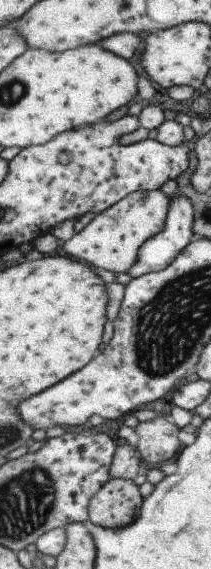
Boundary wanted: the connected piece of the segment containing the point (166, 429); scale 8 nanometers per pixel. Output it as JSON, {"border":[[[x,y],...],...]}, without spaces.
{"border":[[[162,416],[140,423],[135,429],[133,441],[139,448],[143,461],[156,466],[174,458],[182,444],[178,427]]]}

